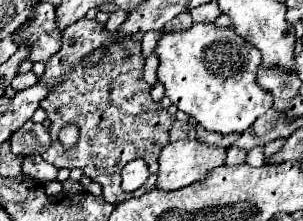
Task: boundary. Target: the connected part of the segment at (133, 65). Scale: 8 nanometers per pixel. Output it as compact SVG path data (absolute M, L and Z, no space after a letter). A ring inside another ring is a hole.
M88 17L78 19L78 23L62 33L62 47L46 61L46 69L38 77L38 83L48 87L50 81L56 81L62 75L66 77L48 91L46 99L40 101L40 107L52 121L48 129L52 145L42 155L44 161L52 163L58 169L82 169L86 177L102 185L104 199L118 205L130 197L140 197L152 191L156 185L160 151L178 139L194 139L196 127L192 123L177 120L166 109L162 109L160 103L152 101L150 85L142 79L144 55L140 43L132 37L126 37L122 41L116 39L118 33L104 29L104 23ZM100 47L104 51L104 57L98 63L90 63L88 55L92 55ZM66 123L76 123L80 127L78 143L72 149L64 149L58 143L58 133ZM132 159L144 159L150 177L140 189L126 193L120 189L120 171Z

